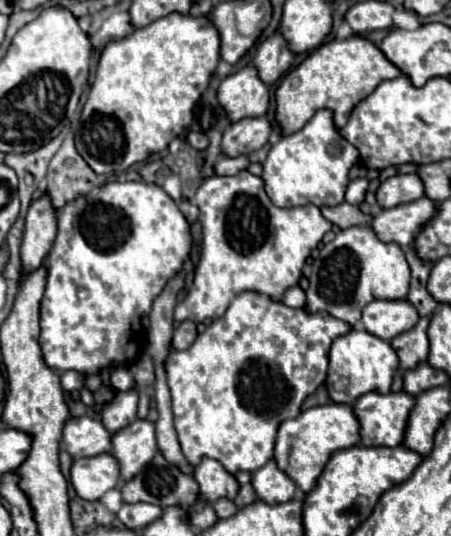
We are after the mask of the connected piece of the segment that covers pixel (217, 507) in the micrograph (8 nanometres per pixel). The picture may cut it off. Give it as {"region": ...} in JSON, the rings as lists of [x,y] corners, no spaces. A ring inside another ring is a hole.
{"region":[[[218,500],[218,502],[214,502],[212,504],[212,508],[214,508],[214,512],[216,512],[216,516],[218,518],[230,518],[230,516],[234,516],[236,514],[236,506],[234,506],[234,502],[230,502],[230,500]]]}

